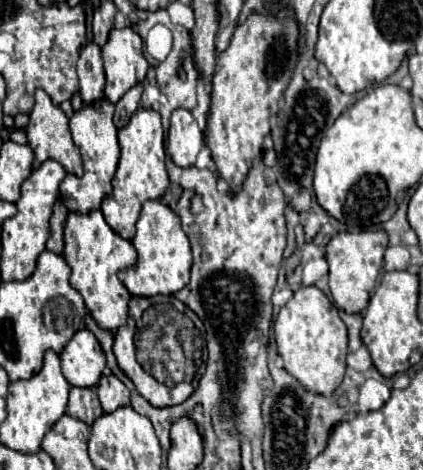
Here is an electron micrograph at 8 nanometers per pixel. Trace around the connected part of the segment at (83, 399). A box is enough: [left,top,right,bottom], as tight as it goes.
[67,386,103,426]

